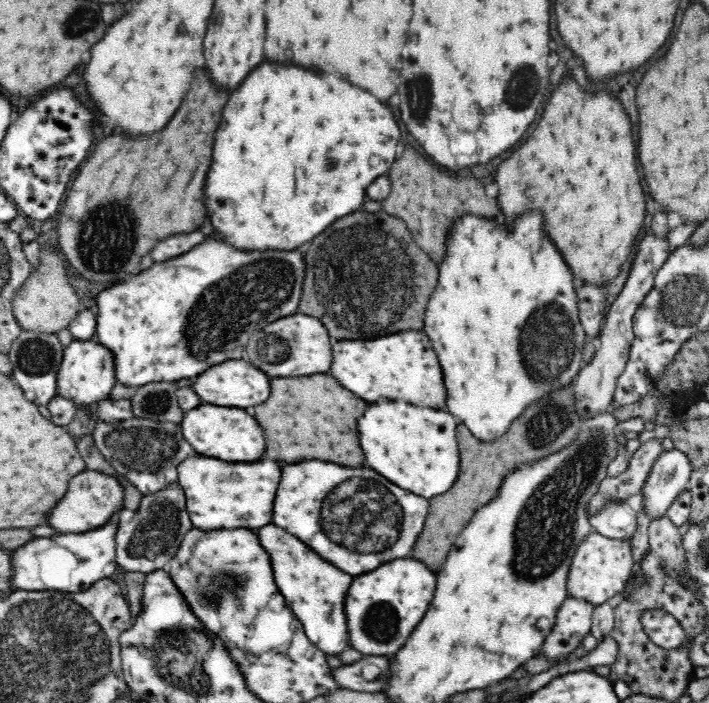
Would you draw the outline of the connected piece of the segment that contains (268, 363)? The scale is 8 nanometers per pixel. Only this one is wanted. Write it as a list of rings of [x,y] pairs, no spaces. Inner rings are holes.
[[[294,314],[284,316],[268,324],[262,332],[256,332],[246,348],[250,362],[264,370],[268,376],[302,376],[328,372],[332,364],[332,342],[324,324],[314,316]]]

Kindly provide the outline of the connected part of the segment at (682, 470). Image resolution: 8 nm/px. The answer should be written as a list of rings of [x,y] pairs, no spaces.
[[[680,450],[662,451],[643,484],[643,507],[651,520],[667,516],[672,502],[684,490],[691,477],[691,462]]]

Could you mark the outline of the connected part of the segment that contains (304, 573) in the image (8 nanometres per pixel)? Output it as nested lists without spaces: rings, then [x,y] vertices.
[[[268,524],[258,530],[258,540],[270,554],[272,570],[277,587],[304,627],[310,642],[328,656],[337,656],[350,648],[348,627],[344,610],[344,596],[350,588],[350,576],[340,572],[336,566],[328,564],[316,552],[312,552],[296,536],[284,532],[282,528]]]

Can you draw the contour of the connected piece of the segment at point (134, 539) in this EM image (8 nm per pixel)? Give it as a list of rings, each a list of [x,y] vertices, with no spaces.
[[[170,484],[154,494],[142,494],[140,505],[129,522],[117,526],[116,560],[125,572],[143,572],[145,575],[155,570],[167,570],[166,566],[176,554],[186,533],[193,527],[182,487]]]

